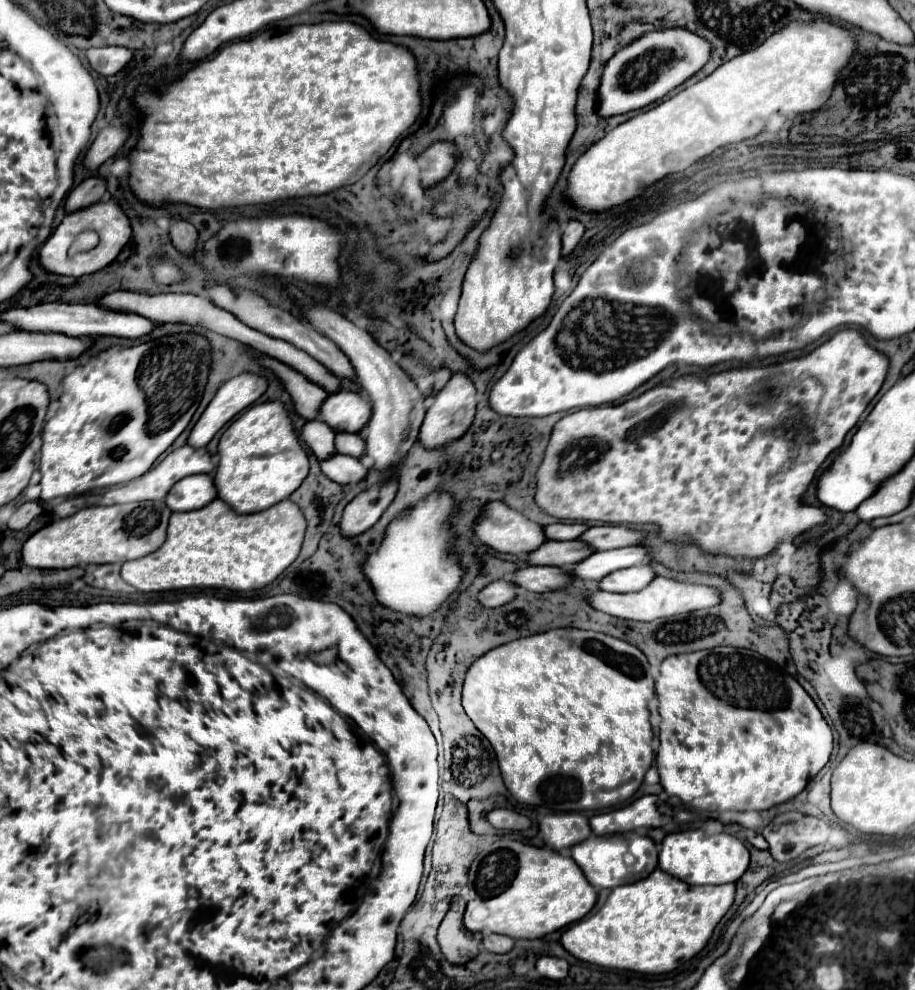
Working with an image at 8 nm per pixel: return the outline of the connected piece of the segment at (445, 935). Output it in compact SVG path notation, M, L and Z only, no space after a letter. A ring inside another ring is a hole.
M453 898L451 908L445 914L437 934L441 952L451 964L465 964L473 960L481 948L483 936L479 932L473 934L463 926L463 912L465 912L465 900Z

